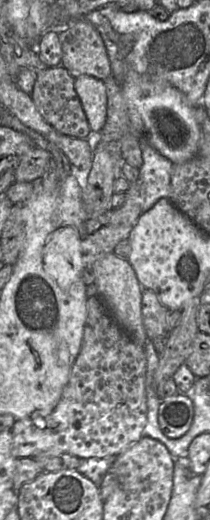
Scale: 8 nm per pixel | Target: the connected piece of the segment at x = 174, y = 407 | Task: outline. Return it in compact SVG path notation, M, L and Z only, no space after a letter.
M177 393L159 403L158 425L163 435L170 439L183 436L191 427L193 417L193 402L185 394Z

